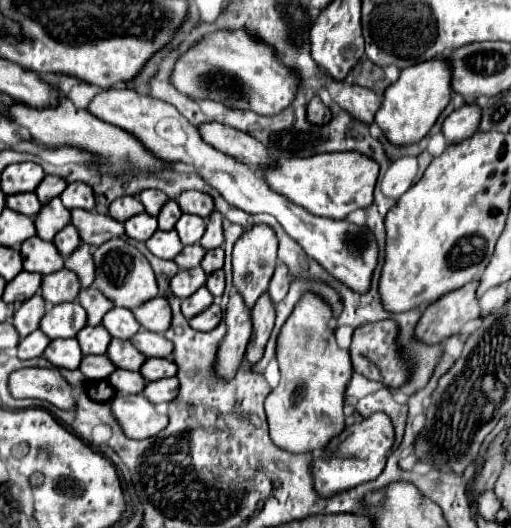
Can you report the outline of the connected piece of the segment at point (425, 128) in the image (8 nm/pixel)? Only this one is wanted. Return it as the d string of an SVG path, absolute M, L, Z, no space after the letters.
M435 57L401 71L401 77L385 89L385 99L375 113L375 123L385 133L389 143L397 147L419 143L429 133L441 111L447 107L449 99L449 71L445 69L445 61Z

